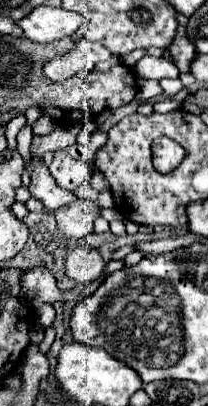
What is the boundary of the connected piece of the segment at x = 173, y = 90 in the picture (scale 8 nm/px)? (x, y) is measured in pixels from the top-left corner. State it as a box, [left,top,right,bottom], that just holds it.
[159,78,183,98]

